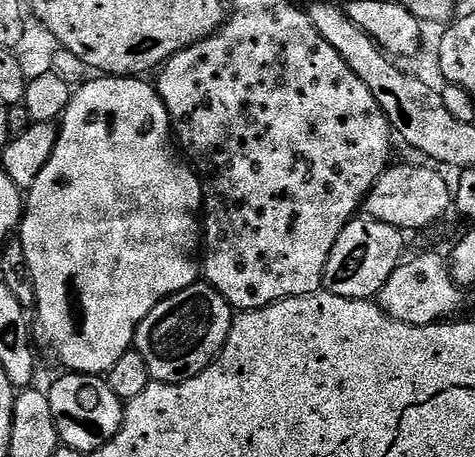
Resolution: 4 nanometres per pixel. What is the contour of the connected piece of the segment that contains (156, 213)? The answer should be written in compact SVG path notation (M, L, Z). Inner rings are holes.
M94 77L94 80L92 79L83 82L73 92L66 112L60 119L56 149L52 153L52 157L48 157L48 165L44 165L44 169L40 169L40 177L36 177L36 181L28 189L20 224L20 242L24 249L26 264L30 270L28 278L34 285L34 307L36 312L38 311L36 335L41 346L43 343L66 366L63 368L67 372L105 376L112 369L112 365L116 365L116 361L120 361L120 357L124 357L124 353L131 351L134 346L134 335L138 331L140 321L144 321L144 317L148 317L148 313L152 313L156 304L161 299L180 293L180 289L188 289L188 285L199 282L199 216L204 211L204 196L201 179L198 178L193 166L183 162L172 142L168 109L158 95L157 86L153 82L145 83L147 80L142 77Z

